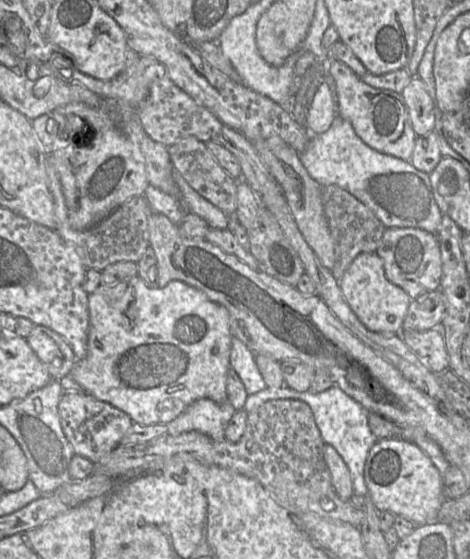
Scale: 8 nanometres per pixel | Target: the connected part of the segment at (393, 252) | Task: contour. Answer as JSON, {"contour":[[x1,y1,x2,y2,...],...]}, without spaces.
{"contour":[[387,228,376,254,383,261,388,280,403,289,412,301,426,293,439,290,442,261,436,234,417,228]]}

